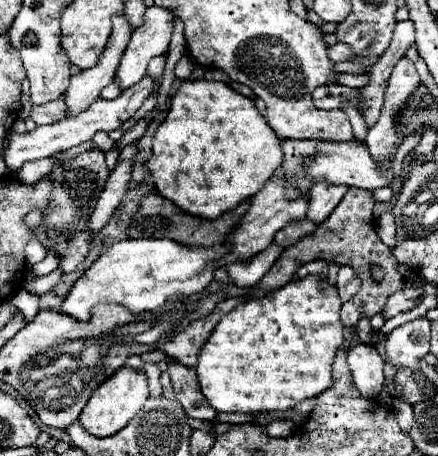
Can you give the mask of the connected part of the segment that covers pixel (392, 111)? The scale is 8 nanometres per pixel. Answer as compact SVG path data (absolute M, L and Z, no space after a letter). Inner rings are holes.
M402 58L402 60L394 66L392 76L390 76L390 80L388 80L388 88L386 88L386 96L384 96L384 106L382 106L382 110L380 110L380 118L378 118L378 122L368 130L368 138L366 138L366 146L368 146L368 150L370 150L370 156L374 158L374 162L378 164L378 168L380 168L382 172L388 170L388 166L392 164L392 160L394 160L394 156L396 156L396 152L398 152L398 148L400 148L400 144L402 144L402 140L404 140L404 134L402 134L404 122L402 122L402 118L404 118L406 108L408 108L406 104L414 98L414 94L418 92L418 88L420 88L420 76L418 76L414 64L412 64L410 60L406 60L406 58Z

